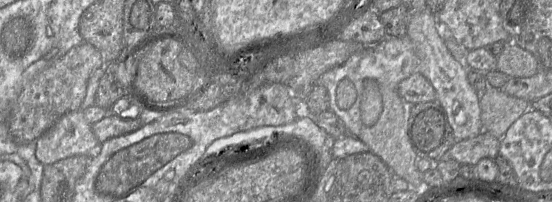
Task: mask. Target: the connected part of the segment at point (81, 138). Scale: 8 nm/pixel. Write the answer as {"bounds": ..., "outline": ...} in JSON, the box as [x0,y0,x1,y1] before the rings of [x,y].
{"bounds":[35,108,101,165],"outline":[[[81,108],[65,113],[35,141],[37,159],[48,165],[75,155],[96,156],[101,143],[92,125]]]}

